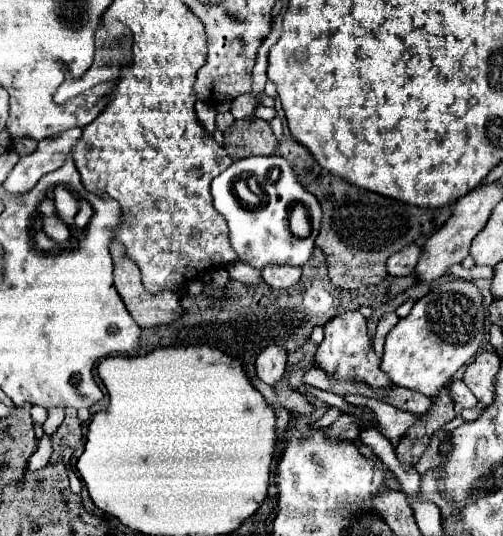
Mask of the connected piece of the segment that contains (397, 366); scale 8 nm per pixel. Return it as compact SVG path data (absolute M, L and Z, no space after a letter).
M463 279L435 283L431 291L413 305L411 313L399 319L387 333L381 369L399 387L419 391L427 397L439 395L455 373L479 351L485 337L485 315L487 307L475 283Z

